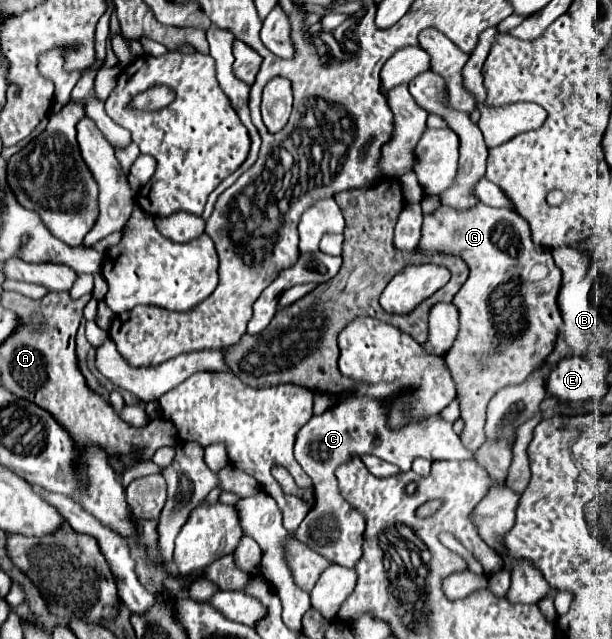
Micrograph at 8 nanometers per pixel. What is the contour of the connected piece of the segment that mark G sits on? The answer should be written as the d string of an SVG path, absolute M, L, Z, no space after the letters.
M484 203L474 209L454 209L440 205L434 213L424 215L422 239L418 245L424 253L450 253L464 259L470 267L470 277L458 291L454 305L460 311L460 349L446 353L446 365L452 371L456 389L460 393L460 417L466 427L460 435L462 443L470 451L478 451L486 441L486 405L492 395L506 385L520 385L532 369L536 369L554 349L558 327L562 325L560 309L556 303L562 273L554 265L552 253L546 247L538 247L530 237L528 223L510 209L494 209Z

